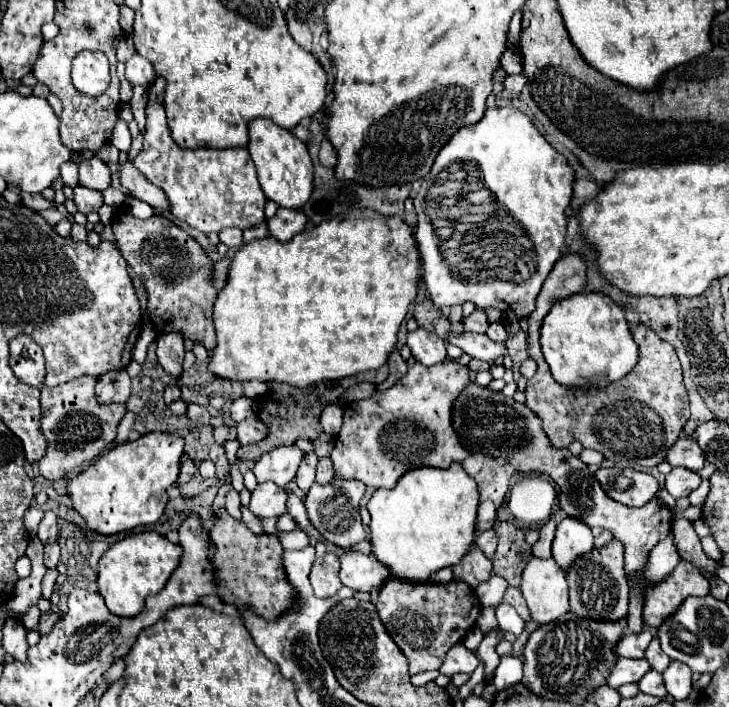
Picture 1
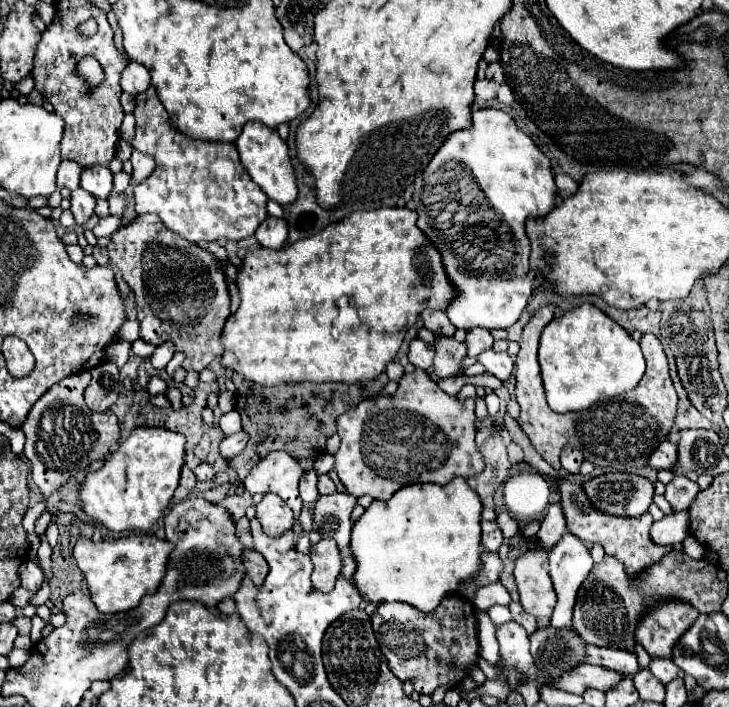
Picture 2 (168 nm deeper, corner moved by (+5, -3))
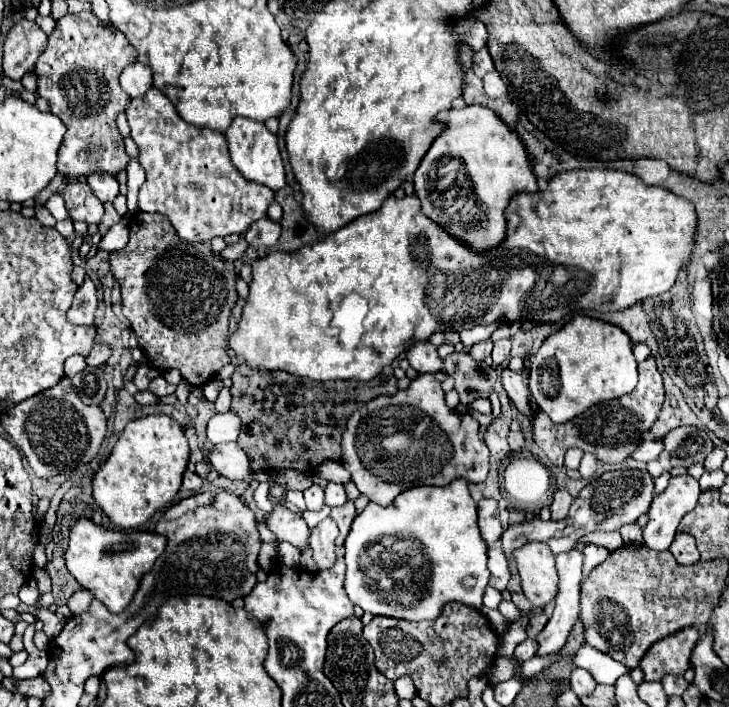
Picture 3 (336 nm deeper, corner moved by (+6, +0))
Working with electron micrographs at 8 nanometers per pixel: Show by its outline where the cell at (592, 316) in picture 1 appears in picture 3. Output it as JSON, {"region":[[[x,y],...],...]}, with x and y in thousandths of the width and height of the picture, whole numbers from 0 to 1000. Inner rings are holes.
{"region":[[[785,447],[782,455],[746,481],[730,504],[724,546],[730,569],[749,583],[760,600],[774,600],[804,583],[809,574],[864,557],[875,543],[875,523],[867,484],[848,461],[807,447]]]}

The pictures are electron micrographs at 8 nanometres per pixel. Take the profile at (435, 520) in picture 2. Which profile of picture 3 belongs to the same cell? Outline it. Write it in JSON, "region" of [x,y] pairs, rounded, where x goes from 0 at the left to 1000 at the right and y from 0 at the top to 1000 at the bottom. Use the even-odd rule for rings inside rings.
{"region":[[[626,676],[615,687],[568,687],[551,696],[535,716],[519,716],[508,710],[497,727],[488,730],[483,750],[475,761],[475,820],[472,832],[480,849],[510,871],[551,874],[560,880],[598,877],[615,851],[634,851],[639,857],[661,860],[661,843],[672,820],[667,803],[667,767],[658,758],[653,741],[653,710],[642,696],[642,682]],[[647,815],[653,826],[647,832],[636,829],[636,818]]]}

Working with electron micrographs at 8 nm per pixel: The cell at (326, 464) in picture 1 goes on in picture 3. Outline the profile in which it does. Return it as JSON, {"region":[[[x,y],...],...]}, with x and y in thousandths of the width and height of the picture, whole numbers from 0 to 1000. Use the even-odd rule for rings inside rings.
{"region":[[[453,682],[450,690],[447,690],[447,713],[450,716],[469,716],[475,710],[477,710],[477,702],[475,702],[472,687]]]}

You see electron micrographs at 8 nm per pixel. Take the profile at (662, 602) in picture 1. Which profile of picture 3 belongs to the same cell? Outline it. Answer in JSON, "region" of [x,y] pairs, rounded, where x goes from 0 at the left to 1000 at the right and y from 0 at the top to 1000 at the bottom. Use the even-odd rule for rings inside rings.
{"region":[[[933,891],[925,902],[911,902],[900,908],[881,931],[883,962],[908,965],[914,953],[936,956],[947,945],[947,925],[957,908],[957,891]]]}

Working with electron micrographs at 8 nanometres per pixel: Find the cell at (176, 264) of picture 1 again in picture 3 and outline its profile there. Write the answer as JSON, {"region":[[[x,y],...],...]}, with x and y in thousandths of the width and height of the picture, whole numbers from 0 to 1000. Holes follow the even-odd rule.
{"region":[[[189,300],[178,314],[176,348],[151,359],[151,376],[167,410],[167,444],[176,450],[206,518],[219,526],[241,521],[258,543],[274,549],[294,535],[305,518],[316,515],[316,504],[310,501],[313,453],[326,424],[326,388],[318,371],[310,373],[310,368],[302,359],[294,359],[285,345],[261,345],[247,339],[228,306]]]}

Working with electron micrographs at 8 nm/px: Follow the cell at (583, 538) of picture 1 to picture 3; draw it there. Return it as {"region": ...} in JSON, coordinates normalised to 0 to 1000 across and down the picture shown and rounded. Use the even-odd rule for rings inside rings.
{"region":[[[779,778],[774,784],[763,786],[763,806],[768,815],[765,826],[765,843],[763,843],[763,860],[743,891],[738,897],[738,919],[735,928],[752,928],[765,922],[776,902],[793,877],[796,868],[796,823],[798,823],[798,781],[796,778]]]}

